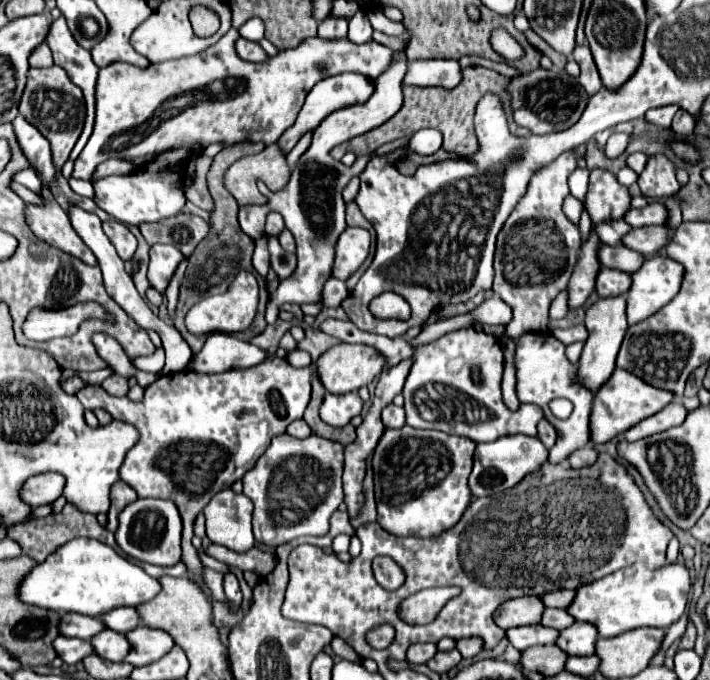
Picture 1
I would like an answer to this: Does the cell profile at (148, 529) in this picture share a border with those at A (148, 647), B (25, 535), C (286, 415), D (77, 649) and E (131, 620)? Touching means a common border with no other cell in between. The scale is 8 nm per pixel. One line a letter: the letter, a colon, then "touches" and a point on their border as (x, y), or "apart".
A: apart
B: touches (118, 544)
C: touches (178, 513)
D: apart
E: apart

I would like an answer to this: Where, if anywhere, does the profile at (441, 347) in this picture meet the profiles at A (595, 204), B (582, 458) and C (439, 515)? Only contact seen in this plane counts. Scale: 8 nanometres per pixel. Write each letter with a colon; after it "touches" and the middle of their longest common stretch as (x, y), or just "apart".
A: apart
B: apart
C: touches (442, 431)

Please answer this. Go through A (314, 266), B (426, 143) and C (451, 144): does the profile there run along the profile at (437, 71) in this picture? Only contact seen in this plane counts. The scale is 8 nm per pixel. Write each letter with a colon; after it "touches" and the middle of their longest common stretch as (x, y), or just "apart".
A: touches (405, 73)
B: apart
C: touches (436, 86)

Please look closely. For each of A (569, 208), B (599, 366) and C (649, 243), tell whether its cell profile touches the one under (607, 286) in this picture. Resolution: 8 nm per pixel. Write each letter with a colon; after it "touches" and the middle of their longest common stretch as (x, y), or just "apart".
A: apart
B: touches (611, 296)
C: apart

